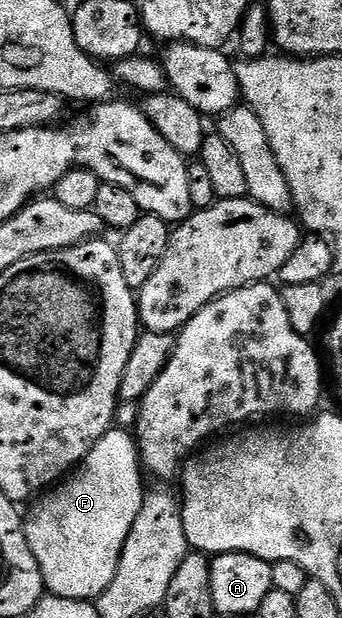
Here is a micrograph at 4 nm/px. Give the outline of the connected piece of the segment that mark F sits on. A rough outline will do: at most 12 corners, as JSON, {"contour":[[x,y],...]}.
{"contour":[[109,429],[31,506],[24,534],[54,597],[110,587],[146,488]]}

